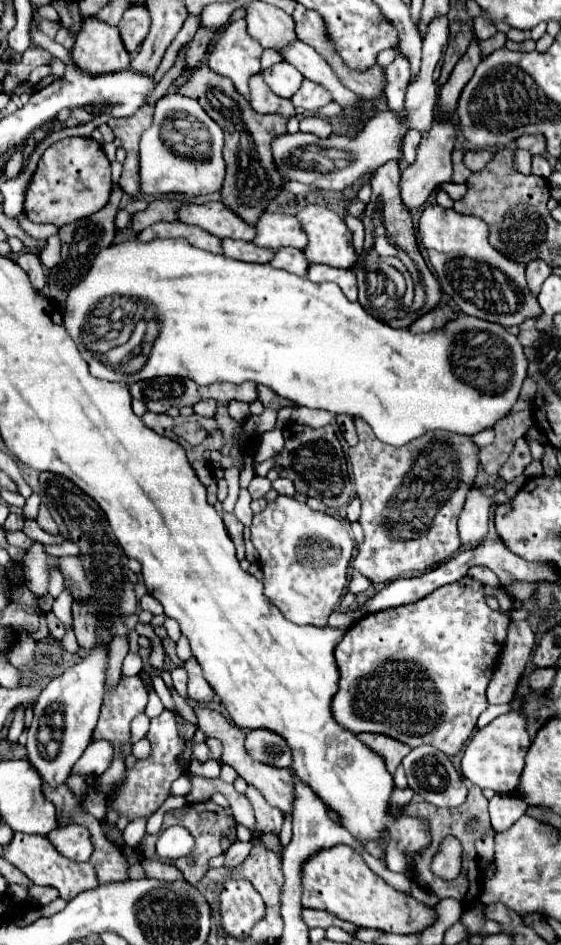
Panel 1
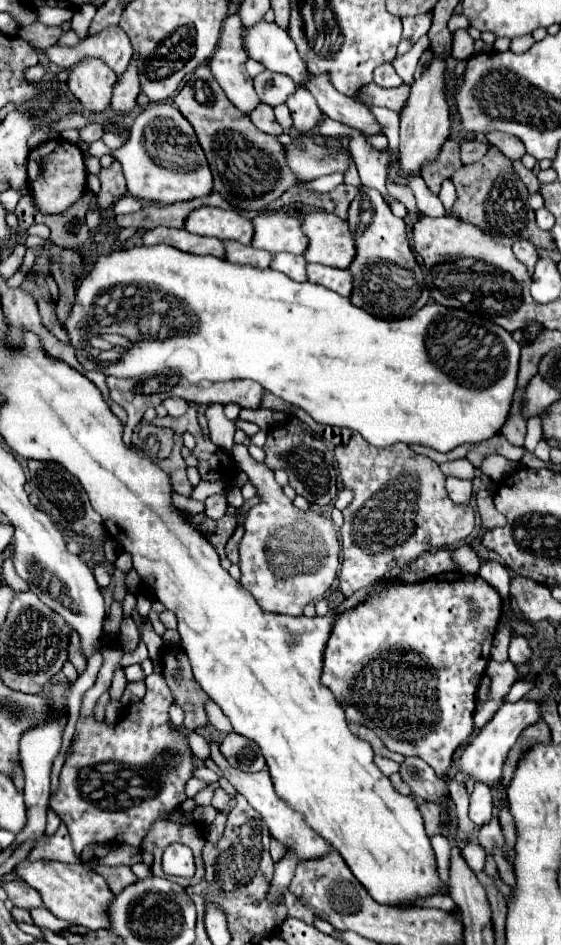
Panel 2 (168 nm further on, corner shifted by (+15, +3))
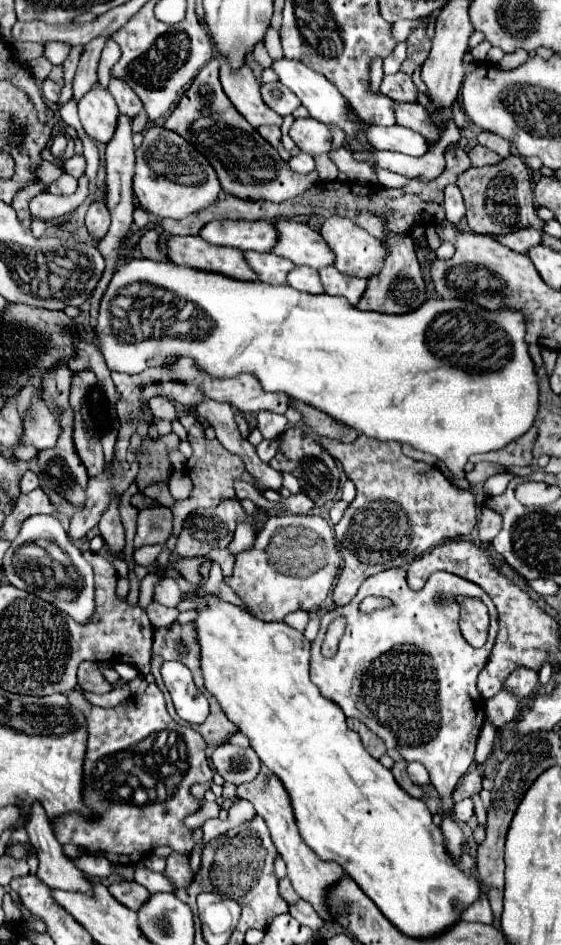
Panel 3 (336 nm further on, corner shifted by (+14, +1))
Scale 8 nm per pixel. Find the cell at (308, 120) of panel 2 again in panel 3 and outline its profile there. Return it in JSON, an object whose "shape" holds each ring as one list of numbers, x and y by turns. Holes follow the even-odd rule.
{"shape":[[311,116,295,118,295,122,289,130,289,136,301,148,301,152,307,152,311,156,325,154,325,152,329,152,329,146,331,146,329,128,325,124,321,124,319,120,313,120]]}

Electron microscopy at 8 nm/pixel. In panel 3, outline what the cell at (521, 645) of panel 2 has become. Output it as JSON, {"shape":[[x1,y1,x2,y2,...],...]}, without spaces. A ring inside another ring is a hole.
{"shape":[[519,667,504,681,502,688,515,692,519,700,529,696,537,686,537,672]]}

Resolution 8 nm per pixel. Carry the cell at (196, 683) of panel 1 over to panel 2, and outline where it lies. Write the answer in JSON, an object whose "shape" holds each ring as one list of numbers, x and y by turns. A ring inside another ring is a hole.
{"shape":[[150,674,148,690,142,702,134,704,134,710,126,710,122,718,108,726,106,722,96,722,94,718,94,698,84,698,80,716,76,722,72,752,64,762,60,772,60,786,49,800,50,808,66,824,72,838,76,854,82,852,90,842,96,844,130,844,140,850,140,844,154,822,164,820,172,810,176,810,184,800,186,782,194,776,196,766,192,764,192,750,188,738,180,732,178,726,170,722,170,706,173,703,172,692,168,690,162,674],[162,756,162,764,156,764,156,758],[85,798,90,798,86,800]]}

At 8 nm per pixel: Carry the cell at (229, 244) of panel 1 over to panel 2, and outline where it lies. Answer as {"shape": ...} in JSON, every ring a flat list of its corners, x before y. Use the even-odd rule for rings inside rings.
{"shape":[[226,240,226,260,234,262,234,264,242,264,242,266,256,266,256,268,268,268,270,262,274,260,274,256,270,252,258,250,254,246,244,246,240,242,232,242]]}

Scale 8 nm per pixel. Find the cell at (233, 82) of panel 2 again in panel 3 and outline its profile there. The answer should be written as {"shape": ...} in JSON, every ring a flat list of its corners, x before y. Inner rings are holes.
{"shape":[[229,60,221,62,221,84,225,94,229,96,231,104,245,116,245,120,251,126,263,126,263,124,277,124,281,126,281,116,273,112,259,94,259,80,253,76,253,70,245,62,239,72,233,72,229,68]]}

